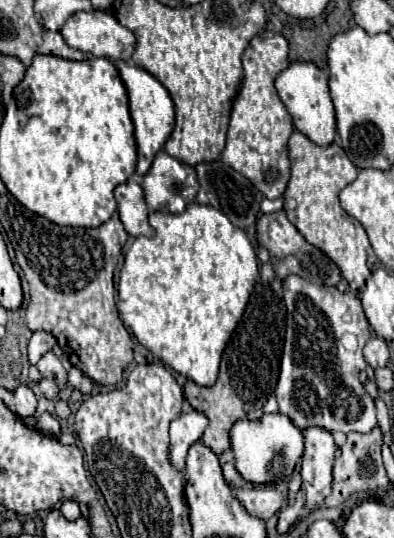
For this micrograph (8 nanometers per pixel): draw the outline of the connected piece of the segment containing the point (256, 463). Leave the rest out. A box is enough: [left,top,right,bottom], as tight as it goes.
[230,414,304,484]

